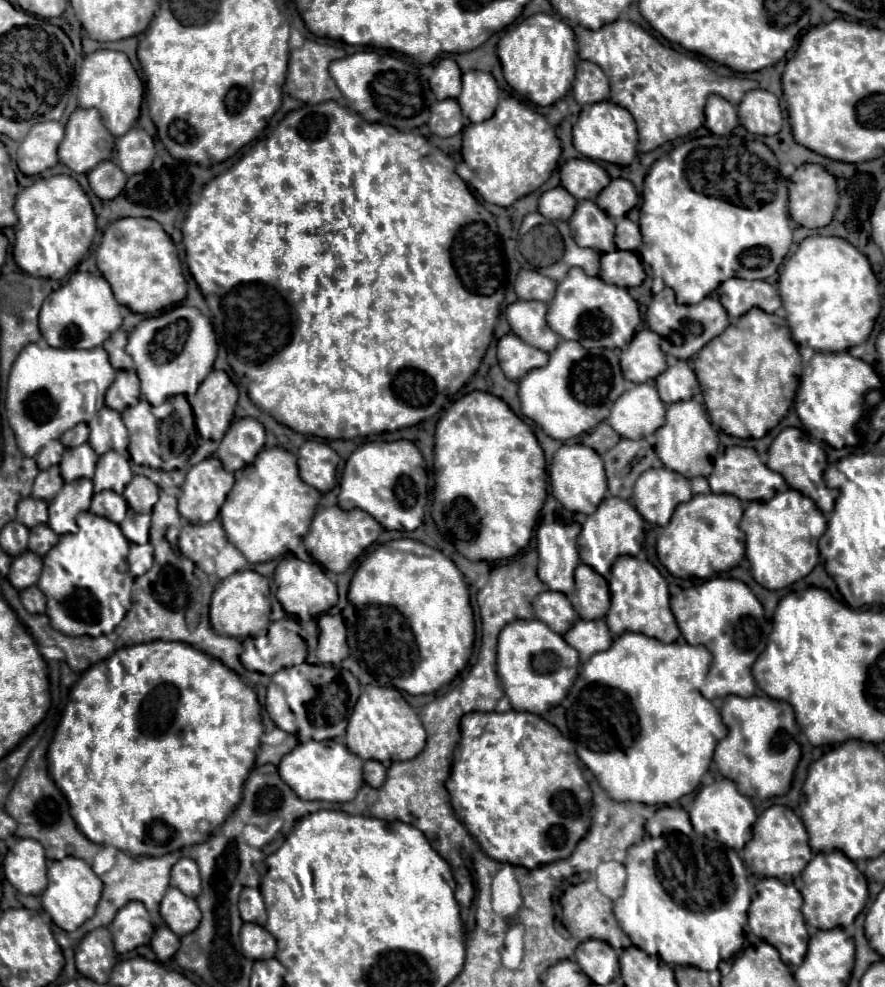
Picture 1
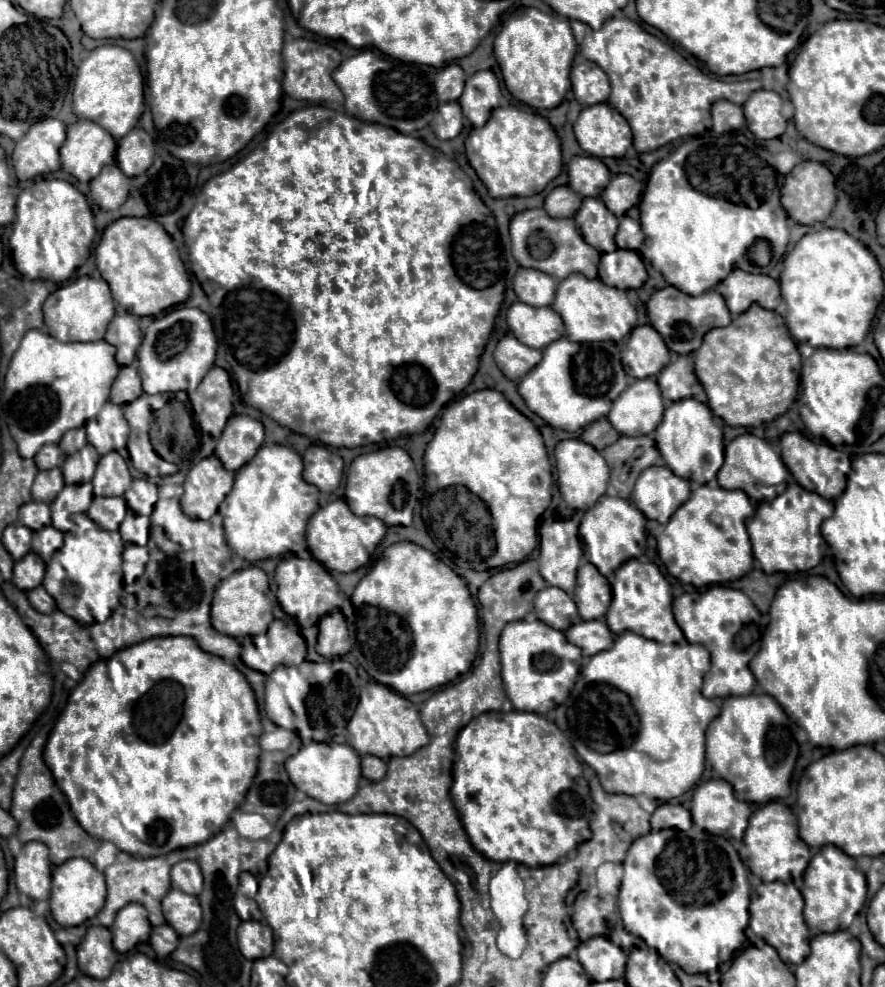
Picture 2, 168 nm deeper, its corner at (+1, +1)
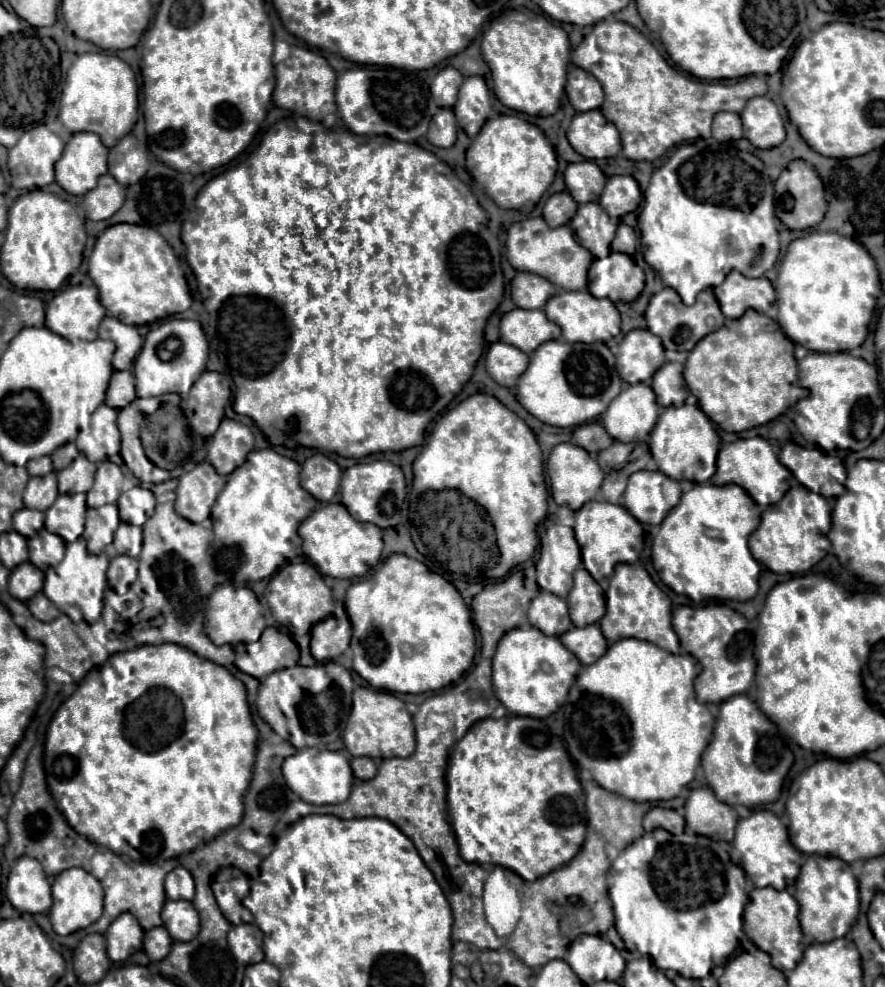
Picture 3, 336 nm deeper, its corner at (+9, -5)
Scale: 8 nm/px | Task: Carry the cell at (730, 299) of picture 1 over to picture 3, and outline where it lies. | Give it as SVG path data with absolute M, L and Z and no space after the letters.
M732 271L726 281L714 289L714 295L720 303L722 313L728 319L742 317L748 307L756 309L758 313L764 313L776 301L774 287L766 277L750 279L738 271Z

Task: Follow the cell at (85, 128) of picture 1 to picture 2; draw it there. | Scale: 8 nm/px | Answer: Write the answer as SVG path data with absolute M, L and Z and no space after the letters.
M92 121L70 125L66 143L60 149L62 169L82 183L90 183L104 165L114 163L114 155L114 137Z

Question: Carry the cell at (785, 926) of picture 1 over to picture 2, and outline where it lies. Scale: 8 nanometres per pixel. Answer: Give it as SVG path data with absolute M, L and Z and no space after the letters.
M782 881L762 883L750 901L750 929L768 945L772 945L778 951L780 959L790 965L802 963L810 953L810 931L804 923L802 907L804 899L800 891L792 883Z

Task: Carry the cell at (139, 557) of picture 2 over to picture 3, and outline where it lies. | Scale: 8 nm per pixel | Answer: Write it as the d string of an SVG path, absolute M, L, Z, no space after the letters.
M116 555L110 559L110 567L106 571L108 583L116 593L126 593L132 581L138 573L138 559L132 559L128 555Z

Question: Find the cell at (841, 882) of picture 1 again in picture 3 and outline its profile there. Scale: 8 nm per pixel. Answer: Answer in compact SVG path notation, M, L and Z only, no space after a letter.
M810 855L808 861L802 865L800 875L792 891L787 891L795 897L800 905L800 927L806 937L818 943L826 943L838 937L844 937L858 915L858 881L852 875L848 863L838 857L820 857Z

